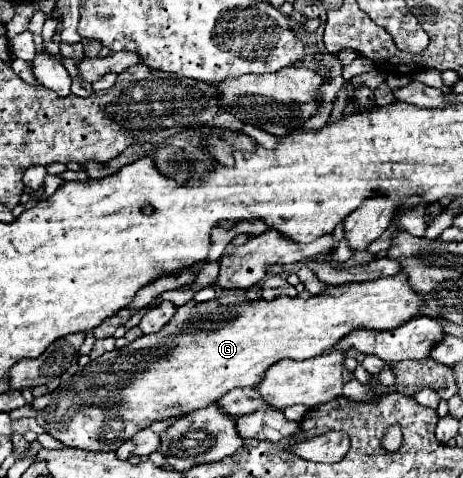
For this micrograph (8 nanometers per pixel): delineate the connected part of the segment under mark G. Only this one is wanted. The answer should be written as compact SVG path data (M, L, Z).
M406 274L328 286L326 292L316 295L303 290L297 297L276 300L248 300L240 292L224 292L210 302L188 302L177 308L162 332L102 354L62 382L58 390L34 398L32 408L44 432L64 446L116 452L124 440L154 422L206 408L232 388L254 386L264 368L282 358L320 356L356 328L394 330L422 316L422 306L424 296L408 284Z

